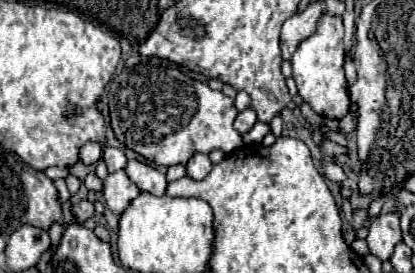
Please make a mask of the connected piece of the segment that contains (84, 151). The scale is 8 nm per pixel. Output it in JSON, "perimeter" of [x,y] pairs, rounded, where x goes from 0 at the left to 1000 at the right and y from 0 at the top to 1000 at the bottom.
{"perimeter":[[[210,520],[205,535],[195,535],[190,586],[200,601],[229,601],[239,579],[243,579],[243,527],[239,520]]]}

